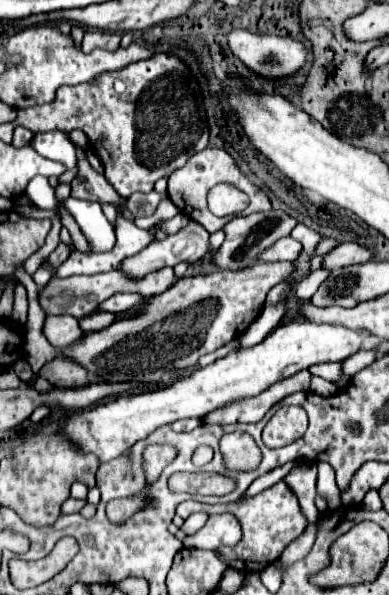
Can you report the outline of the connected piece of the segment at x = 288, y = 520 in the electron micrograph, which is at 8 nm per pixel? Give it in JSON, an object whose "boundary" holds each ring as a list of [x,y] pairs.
{"boundary":[[[284,482],[274,484],[272,488],[260,492],[254,498],[244,498],[244,500],[226,504],[226,506],[208,506],[208,504],[188,500],[176,508],[176,514],[182,518],[188,518],[194,512],[208,512],[208,514],[230,512],[238,518],[238,522],[242,526],[242,540],[234,548],[220,548],[218,552],[228,566],[232,566],[244,574],[246,572],[262,572],[266,566],[270,566],[274,560],[278,560],[282,550],[286,548],[286,544],[296,540],[308,526],[300,512],[298,498],[294,496],[294,492],[290,492],[290,488]]]}

